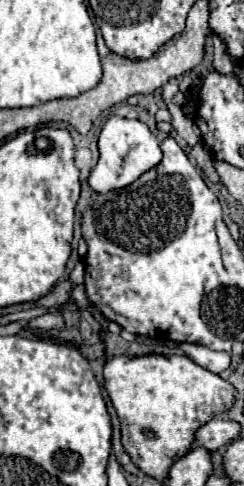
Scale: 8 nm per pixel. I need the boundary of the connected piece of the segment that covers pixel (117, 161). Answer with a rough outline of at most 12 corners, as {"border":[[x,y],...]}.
{"border":[[110,116],[88,184],[132,184],[162,160],[142,120]]}

